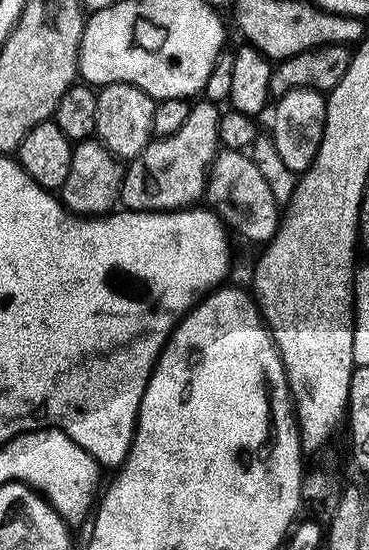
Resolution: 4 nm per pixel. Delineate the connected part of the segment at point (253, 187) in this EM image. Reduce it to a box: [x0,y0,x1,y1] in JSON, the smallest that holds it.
[206,152,282,247]

